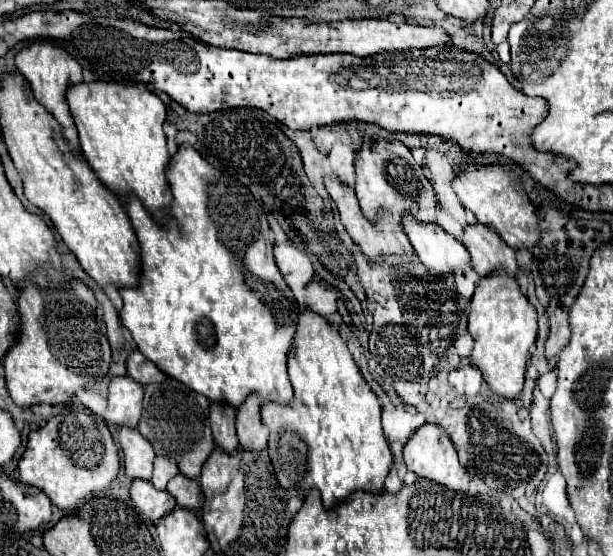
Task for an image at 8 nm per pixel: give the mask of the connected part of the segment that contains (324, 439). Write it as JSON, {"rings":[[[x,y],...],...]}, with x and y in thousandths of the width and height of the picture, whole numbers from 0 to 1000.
{"rings":[[[507,558],[488,565],[481,615],[471,637],[471,680],[481,701],[478,723],[426,730],[426,755],[439,770],[439,824],[455,874],[462,874],[465,881],[485,874],[494,888],[507,878],[517,878],[533,917],[540,917],[582,881],[625,888],[625,867],[635,853],[641,817],[622,773],[618,719],[586,673],[586,662],[576,651],[566,619],[556,612],[553,597],[540,590],[527,568]]]}

